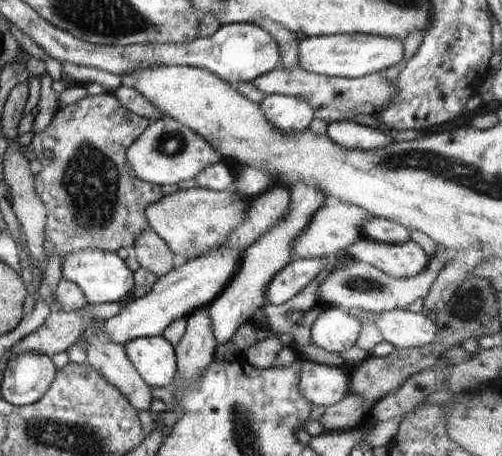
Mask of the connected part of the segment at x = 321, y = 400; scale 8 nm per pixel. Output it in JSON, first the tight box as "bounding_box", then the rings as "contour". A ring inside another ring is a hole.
{"bounding_box":[298,360,348,407],"contour":[[[303,360],[298,389],[314,406],[328,407],[348,395],[348,370]]]}

